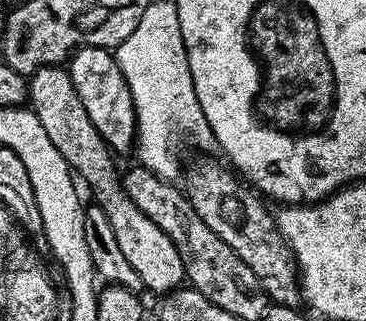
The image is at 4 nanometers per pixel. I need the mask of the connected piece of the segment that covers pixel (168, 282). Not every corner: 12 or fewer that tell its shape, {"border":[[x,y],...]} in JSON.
{"border":[[64,65],[41,66],[27,102],[142,287],[186,281],[171,236],[127,196],[114,151]]}

